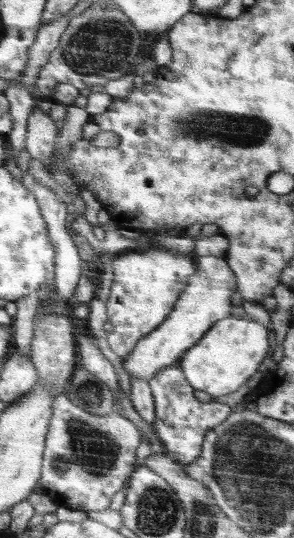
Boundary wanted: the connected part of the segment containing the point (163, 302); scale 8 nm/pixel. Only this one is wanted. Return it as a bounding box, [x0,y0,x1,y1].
[107,248,196,359]

